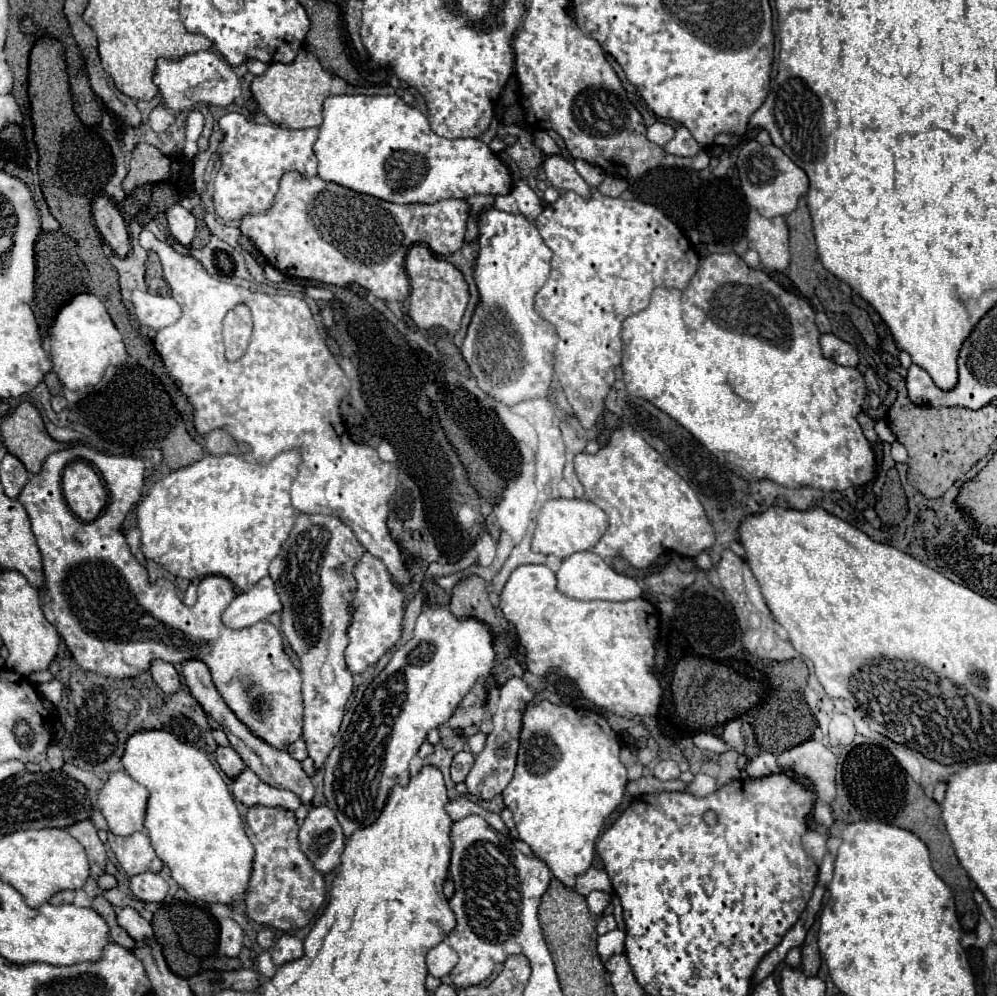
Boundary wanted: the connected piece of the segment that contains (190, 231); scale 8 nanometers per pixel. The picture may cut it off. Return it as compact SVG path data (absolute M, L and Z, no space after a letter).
M175 204L173 208L167 210L167 220L169 220L169 228L171 234L179 240L179 242L191 242L195 235L195 216L181 208L179 204Z

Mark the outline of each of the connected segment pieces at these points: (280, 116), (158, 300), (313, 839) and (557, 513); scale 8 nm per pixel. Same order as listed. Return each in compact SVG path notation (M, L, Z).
M299 50L291 64L273 62L263 76L257 76L251 82L251 92L271 122L287 128L313 128L321 124L321 108L325 98L335 94L337 84L341 82L343 80L327 74L311 52Z
M135 290L131 300L135 306L137 320L153 330L161 330L165 326L171 326L181 316L181 308L171 296L159 296L159 294Z
M313 806L299 828L301 850L319 872L331 872L341 862L343 830L327 806Z
M557 498L557 500L549 500L539 516L537 516L537 528L533 534L533 550L541 552L541 554L555 554L561 560L581 552L581 550L591 550L603 536L603 532L607 530L607 514L597 506L591 504L589 500L565 500L565 498Z

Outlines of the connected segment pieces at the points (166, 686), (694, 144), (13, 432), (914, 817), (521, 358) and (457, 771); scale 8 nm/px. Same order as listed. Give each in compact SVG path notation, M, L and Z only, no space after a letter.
M155 660L151 664L151 676L155 680L155 684L165 690L165 694L175 694L181 686L181 680L179 680L179 674L175 670L173 664L169 662L161 662L161 660Z
M685 126L677 128L675 138L665 144L665 152L675 154L675 156L697 156L703 150L705 150L705 146L699 144Z
M29 402L19 404L13 414L3 420L1 434L7 452L17 456L33 474L41 470L49 454L67 448L67 444L61 444L47 434L39 410Z
M863 744L863 746L853 748L847 754L845 764L843 764L843 782L845 782L845 790L849 794L851 804L859 810L859 814L863 818L873 818L873 820L879 820L885 824L907 828L907 830L915 832L927 844L935 872L939 874L939 878L943 882L947 882L947 886L955 894L957 916L959 916L963 930L973 930L979 920L979 910L973 900L971 880L969 880L967 872L961 868L961 864L953 852L945 824L941 820L941 806L935 800L927 798L923 788L917 782L909 780L907 774L903 772L903 768L897 764L897 760L881 746Z
M491 206L479 216L477 226L479 226L477 238L479 254L475 258L473 278L479 290L479 304L475 306L467 334L463 338L461 354L479 388L491 398L507 406L515 406L531 398L545 398L549 396L553 382L553 350L557 344L557 332L555 326L545 318L541 318L539 312L535 310L535 294L549 276L553 252L543 242L537 226L531 224L521 214L509 214Z
M461 750L453 756L453 762L451 762L451 780L457 784L457 782L463 782L465 776L469 774L471 766L475 762L475 756L469 752L469 750Z

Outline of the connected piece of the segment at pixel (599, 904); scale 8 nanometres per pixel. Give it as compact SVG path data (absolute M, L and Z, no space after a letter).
M595 890L595 892L591 892L591 894L587 896L589 910L591 910L595 916L599 916L599 914L609 906L609 900L611 900L611 896L609 896L607 892L599 892L599 890Z

